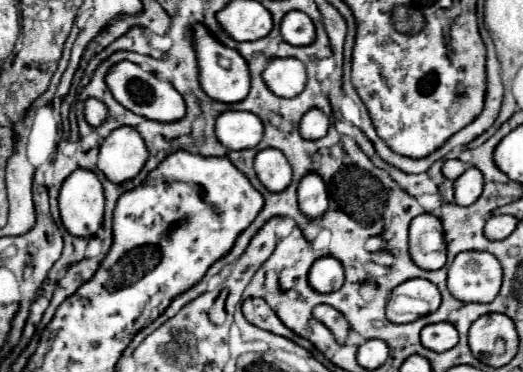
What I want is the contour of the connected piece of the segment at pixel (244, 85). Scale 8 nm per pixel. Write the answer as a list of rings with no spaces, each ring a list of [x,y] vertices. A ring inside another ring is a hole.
[[[194,25],[192,29],[192,37],[194,37],[194,47],[198,53],[198,67],[200,67],[200,85],[204,89],[204,93],[220,103],[238,103],[242,99],[246,99],[248,91],[250,91],[250,73],[248,73],[248,65],[246,61],[234,51],[224,47],[222,43],[214,41],[214,37],[210,35],[210,31],[204,25]],[[219,58],[225,58],[230,61],[230,66],[224,68],[219,64]]]

